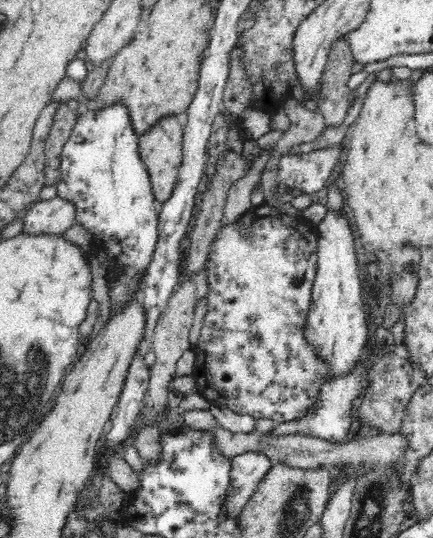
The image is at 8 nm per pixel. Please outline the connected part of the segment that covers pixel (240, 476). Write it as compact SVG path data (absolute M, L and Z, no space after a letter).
M244 453L230 460L230 483L219 508L223 521L236 521L244 505L247 505L252 493L271 468L270 460L256 453Z

